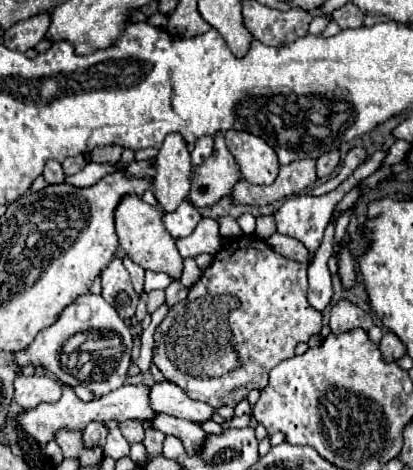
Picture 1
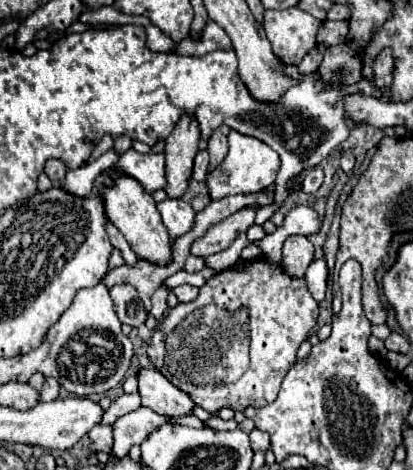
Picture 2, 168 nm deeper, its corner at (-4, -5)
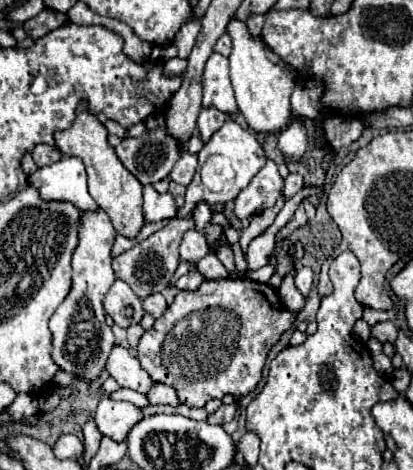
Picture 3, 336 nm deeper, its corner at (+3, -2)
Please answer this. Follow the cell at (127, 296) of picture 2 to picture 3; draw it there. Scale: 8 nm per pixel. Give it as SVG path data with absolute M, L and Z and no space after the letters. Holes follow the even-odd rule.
M116 280L112 284L112 288L108 290L108 294L104 298L104 308L112 316L112 320L122 328L138 324L144 316L142 300L122 280Z

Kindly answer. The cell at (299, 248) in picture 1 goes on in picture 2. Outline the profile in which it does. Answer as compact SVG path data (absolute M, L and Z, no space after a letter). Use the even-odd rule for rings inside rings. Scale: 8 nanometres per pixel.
M291 235L283 245L283 269L291 273L291 277L303 277L309 263L313 261L313 245L303 235Z

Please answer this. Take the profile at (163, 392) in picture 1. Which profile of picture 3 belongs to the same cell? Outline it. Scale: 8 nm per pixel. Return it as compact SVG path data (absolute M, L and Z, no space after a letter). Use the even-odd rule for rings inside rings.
M114 346L112 348L112 354L108 358L108 366L106 370L110 372L112 378L116 378L116 382L122 386L122 388L130 388L130 390L136 390L140 394L148 394L152 390L152 386L156 384L150 374L140 366L138 358L122 348L122 346Z

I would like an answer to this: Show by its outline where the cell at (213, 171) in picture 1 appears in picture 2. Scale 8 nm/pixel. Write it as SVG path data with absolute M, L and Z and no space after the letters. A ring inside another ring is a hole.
M221 125L219 129L215 129L211 133L211 137L207 139L207 153L211 157L209 161L209 171L213 171L221 161L223 157L227 155L227 135L229 135L229 127L227 125Z

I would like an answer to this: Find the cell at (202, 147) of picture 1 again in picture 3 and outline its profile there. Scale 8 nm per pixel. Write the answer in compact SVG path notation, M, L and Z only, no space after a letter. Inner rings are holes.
M184 150L180 160L174 164L174 168L170 172L170 180L174 180L176 184L182 184L182 186L188 186L192 182L192 178L194 178L196 166L198 166L198 156Z

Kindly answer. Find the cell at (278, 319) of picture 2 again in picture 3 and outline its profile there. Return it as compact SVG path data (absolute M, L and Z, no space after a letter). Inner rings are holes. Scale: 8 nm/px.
M250 278L204 280L198 290L180 292L162 318L158 318L156 324L144 332L138 344L138 360L154 382L176 388L182 404L202 408L208 400L224 398L226 394L246 396L260 384L270 348L286 330L292 328L296 316L298 312L284 308L278 292L268 284L260 284Z

